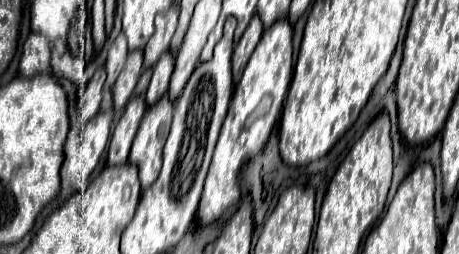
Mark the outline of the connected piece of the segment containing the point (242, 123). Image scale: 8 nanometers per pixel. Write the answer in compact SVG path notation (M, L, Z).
M287 18L277 20L271 28L267 28L261 36L259 48L251 54L251 60L247 62L247 68L235 86L225 122L221 126L221 134L211 158L211 166L205 178L201 202L199 202L199 212L197 220L201 226L207 226L233 204L239 202L241 192L239 192L239 170L243 162L247 162L253 154L259 154L275 128L275 122L281 116L283 100L287 96L291 78L293 78L293 28Z

